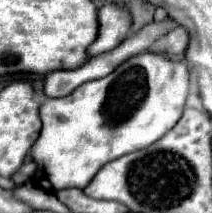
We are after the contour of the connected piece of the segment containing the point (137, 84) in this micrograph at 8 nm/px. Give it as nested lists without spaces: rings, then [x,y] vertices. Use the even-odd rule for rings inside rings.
[[[141,54],[105,78],[75,88],[65,98],[45,98],[39,114],[43,130],[31,148],[37,162],[33,182],[43,190],[83,190],[111,160],[147,148],[181,118],[189,92],[189,68],[167,54]]]

